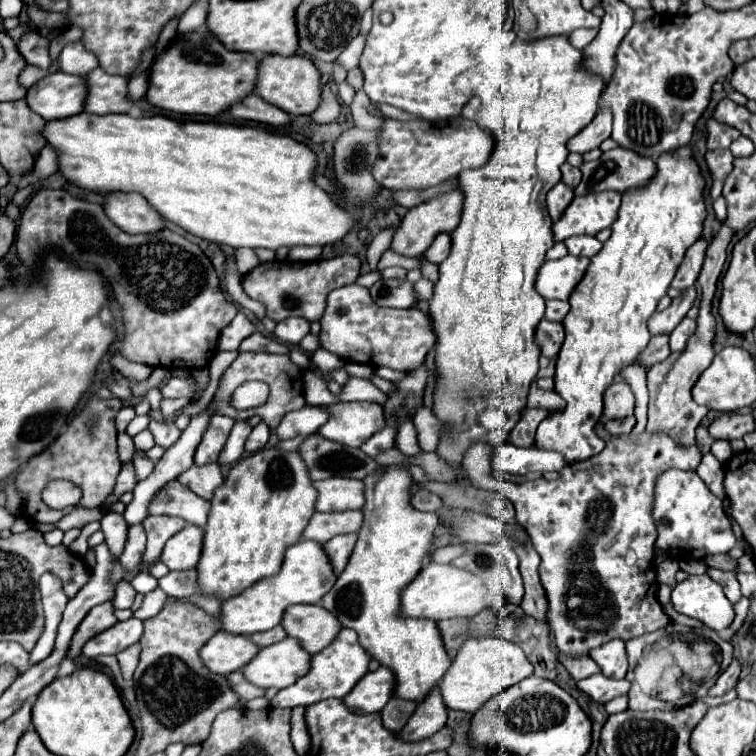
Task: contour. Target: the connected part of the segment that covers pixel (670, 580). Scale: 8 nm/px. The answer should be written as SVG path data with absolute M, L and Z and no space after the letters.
M666 558L656 566L657 581L670 586L672 589L677 585L675 575L679 568L679 563L675 558Z

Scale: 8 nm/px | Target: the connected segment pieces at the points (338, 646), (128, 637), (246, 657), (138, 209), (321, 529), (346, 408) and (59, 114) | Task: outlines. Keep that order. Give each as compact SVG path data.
M341 629L341 633L337 635L337 639L325 647L321 653L313 655L311 661L311 669L307 675L303 675L301 679L297 679L297 683L281 689L275 699L271 699L273 707L297 707L297 705L311 705L323 699L331 699L331 697L345 697L355 683L367 673L369 667L369 653L359 645L357 641L357 633L351 629Z
M131 617L127 621L115 623L113 627L97 633L95 637L91 637L85 645L83 645L83 655L93 659L99 655L117 655L121 651L125 651L127 647L139 643L143 635L143 621Z
M217 631L201 649L201 659L211 671L229 675L243 669L257 653L259 647L249 637Z
M139 193L107 195L105 211L107 211L107 217L117 223L119 229L131 235L155 233L165 229L165 219Z
M341 511L341 513L313 513L311 523L303 531L303 539L313 539L317 543L327 543L335 535L355 533L363 523L361 511Z
M369 401L325 405L329 411L327 423L319 429L325 439L339 441L347 447L361 447L379 427L383 427L383 409Z
M51 73L27 91L29 107L45 121L65 119L83 111L87 83L83 75Z

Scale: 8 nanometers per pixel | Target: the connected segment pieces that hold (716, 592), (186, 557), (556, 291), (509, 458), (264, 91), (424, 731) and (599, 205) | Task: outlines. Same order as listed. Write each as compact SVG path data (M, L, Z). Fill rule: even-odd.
M689 575L671 593L673 607L715 631L727 629L733 619L733 605L725 597L721 585L709 575Z
M187 525L183 531L173 535L159 557L171 571L187 571L195 569L203 543L203 529L197 525Z
M563 257L559 261L545 261L537 273L535 289L545 299L569 299L571 291L583 279L589 267L589 259Z
M501 443L493 447L491 454L492 471L511 473L511 475L527 475L533 471L561 471L567 463L563 463L563 455L555 451L539 451L539 449L523 449L511 443Z
M265 55L259 63L259 79L257 79L255 93L261 95L263 99L267 99L269 103L277 105L279 109L287 111L289 115L295 115L295 117L311 115L321 105L321 93L323 93L321 73L309 57Z
M435 687L431 691L431 695L427 695L415 709L415 713L411 715L411 719L407 721L407 725L401 729L401 737L407 741L417 741L417 739L425 739L431 737L435 731L439 731L445 721L445 703L443 697L439 695L439 689Z
M617 191L575 197L563 215L553 223L553 239L565 241L573 235L597 235L615 223L619 205L621 195Z

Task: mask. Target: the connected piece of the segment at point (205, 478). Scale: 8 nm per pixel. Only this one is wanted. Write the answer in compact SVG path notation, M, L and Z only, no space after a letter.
M209 463L207 467L191 467L187 469L183 475L177 477L185 487L189 487L195 495L203 497L203 499L211 499L213 497L213 491L217 487L223 485L223 475L221 475L221 469L217 463Z

